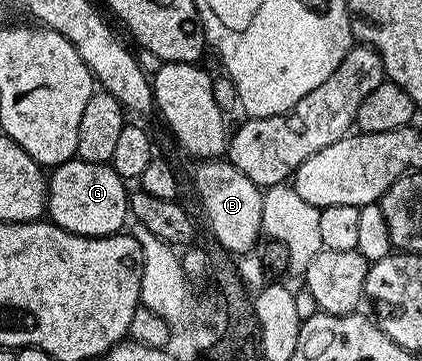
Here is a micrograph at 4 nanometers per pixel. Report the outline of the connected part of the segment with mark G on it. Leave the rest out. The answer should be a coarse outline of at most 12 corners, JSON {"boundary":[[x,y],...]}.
{"boundary":[[111,165],[52,166],[48,220],[107,237],[128,220],[129,189]]}

